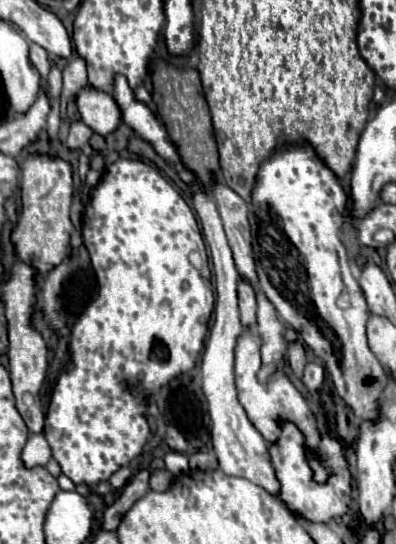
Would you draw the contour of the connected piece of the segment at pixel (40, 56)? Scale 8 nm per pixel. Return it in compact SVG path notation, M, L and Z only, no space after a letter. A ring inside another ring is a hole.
M32 42L32 44L30 44L30 60L32 60L32 64L38 68L38 72L40 72L41 85L47 86L48 72L50 72L50 68L52 68L50 58L48 58L48 52L42 50L42 46L38 46L38 44Z

